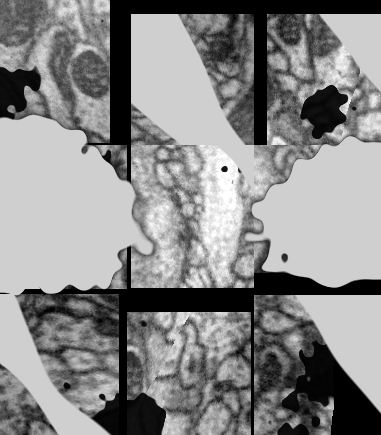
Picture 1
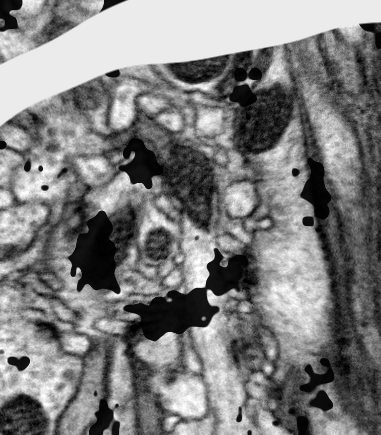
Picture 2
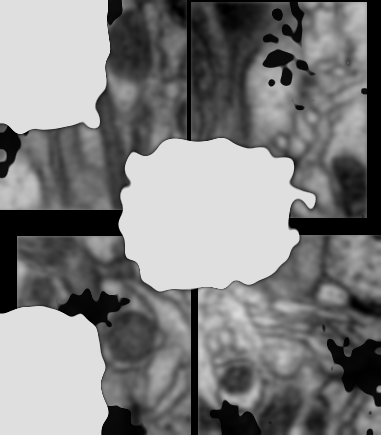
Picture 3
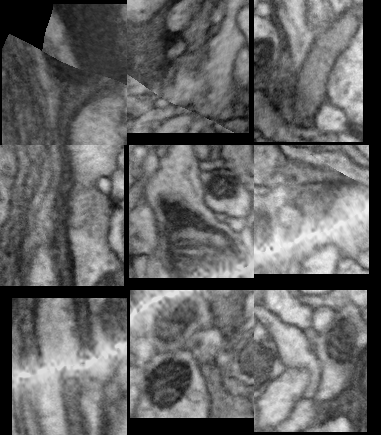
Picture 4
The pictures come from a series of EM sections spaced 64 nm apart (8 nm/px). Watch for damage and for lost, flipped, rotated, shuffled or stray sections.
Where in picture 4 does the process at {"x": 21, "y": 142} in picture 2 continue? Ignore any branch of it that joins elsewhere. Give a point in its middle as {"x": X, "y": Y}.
{"x": 322, "y": 316}

